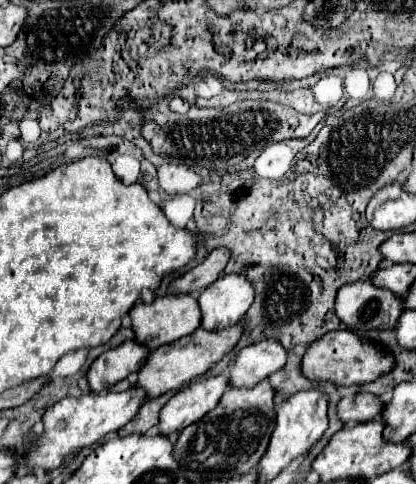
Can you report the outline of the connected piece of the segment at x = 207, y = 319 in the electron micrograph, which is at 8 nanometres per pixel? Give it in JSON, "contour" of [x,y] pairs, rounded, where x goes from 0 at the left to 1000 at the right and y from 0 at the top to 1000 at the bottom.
{"contour":[[[536,566],[478,612],[488,645],[483,674],[493,682],[570,669],[599,640],[613,616],[608,583],[584,566]]]}

